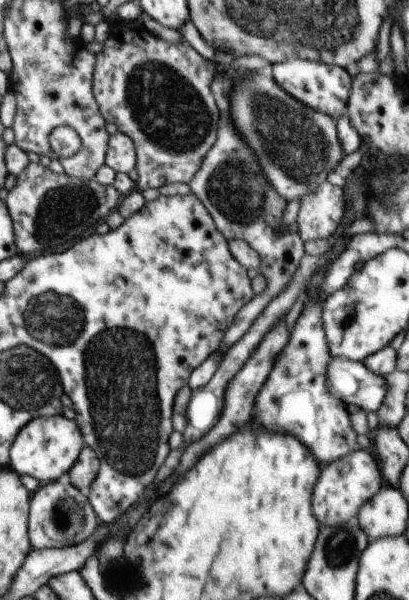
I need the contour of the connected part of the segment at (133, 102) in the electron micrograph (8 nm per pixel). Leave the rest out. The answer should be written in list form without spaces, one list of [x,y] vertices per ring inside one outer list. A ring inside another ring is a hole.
[[[139,19],[134,22],[112,21],[112,35],[104,42],[101,52],[95,54],[93,94],[100,113],[107,123],[114,123],[135,145],[138,172],[136,189],[141,192],[167,183],[190,184],[208,151],[214,145],[219,126],[219,110],[210,90],[217,73],[217,65],[208,61],[188,42],[171,44],[151,34]]]

